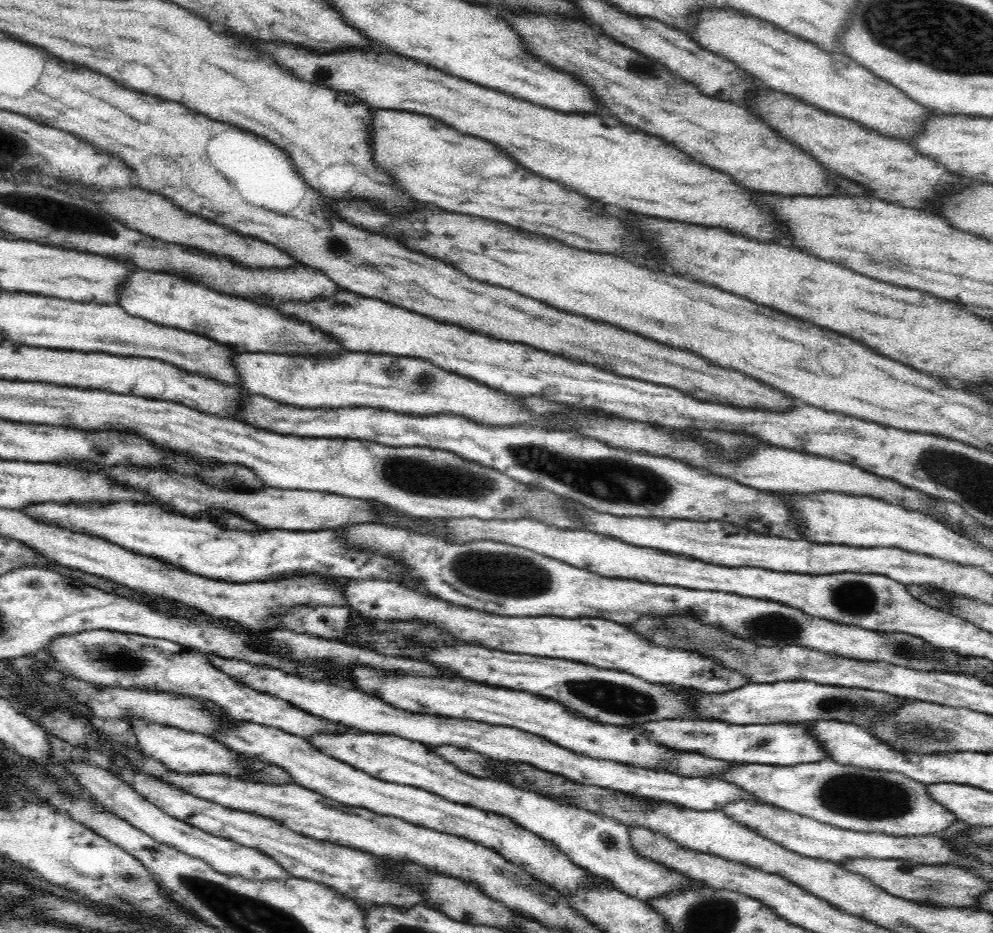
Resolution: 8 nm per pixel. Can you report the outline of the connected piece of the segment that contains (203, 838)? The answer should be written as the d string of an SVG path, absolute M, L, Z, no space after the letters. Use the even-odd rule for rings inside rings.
M70 764L70 770L78 777L78 782L87 792L93 794L106 809L122 820L140 829L154 841L168 845L192 858L204 861L214 871L232 877L240 877L248 881L286 880L291 877L271 856L260 852L257 848L242 846L222 836L208 834L195 826L190 826L138 795L132 787L112 775L108 769L97 768L90 764Z

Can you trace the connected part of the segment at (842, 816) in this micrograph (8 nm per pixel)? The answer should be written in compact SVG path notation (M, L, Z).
M831 759L820 763L797 764L796 766L745 764L730 769L721 779L737 784L767 804L773 804L778 808L844 830L884 833L888 836L905 839L913 836L943 838L943 832L956 821L960 821L957 820L955 814L952 814L947 808L944 808L943 804L936 802L929 795L928 784L912 780L900 772L870 770L853 766L853 764L838 764Z

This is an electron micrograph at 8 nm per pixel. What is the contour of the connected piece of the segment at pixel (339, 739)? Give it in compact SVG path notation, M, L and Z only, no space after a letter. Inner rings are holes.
M362 732L341 735L320 733L308 739L314 749L317 748L323 754L362 770L378 780L423 788L454 803L507 816L522 828L552 842L576 866L607 879L615 889L636 900L648 903L652 899L675 895L686 889L706 887L704 882L666 868L651 858L637 855L626 825L558 802L534 791L527 791L494 779L476 778L446 762L432 747L425 744L415 743L396 735Z

